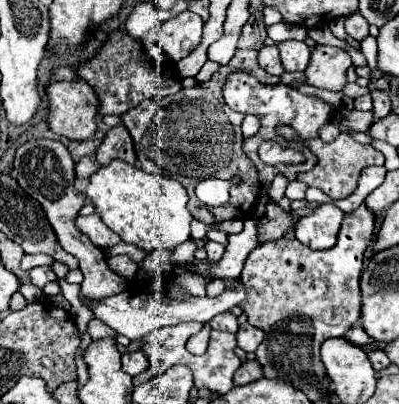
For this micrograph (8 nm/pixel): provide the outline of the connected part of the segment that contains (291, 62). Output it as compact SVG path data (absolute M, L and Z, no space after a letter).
M283 41L277 45L281 53L281 63L285 71L305 71L309 65L311 49L305 45L305 41Z

